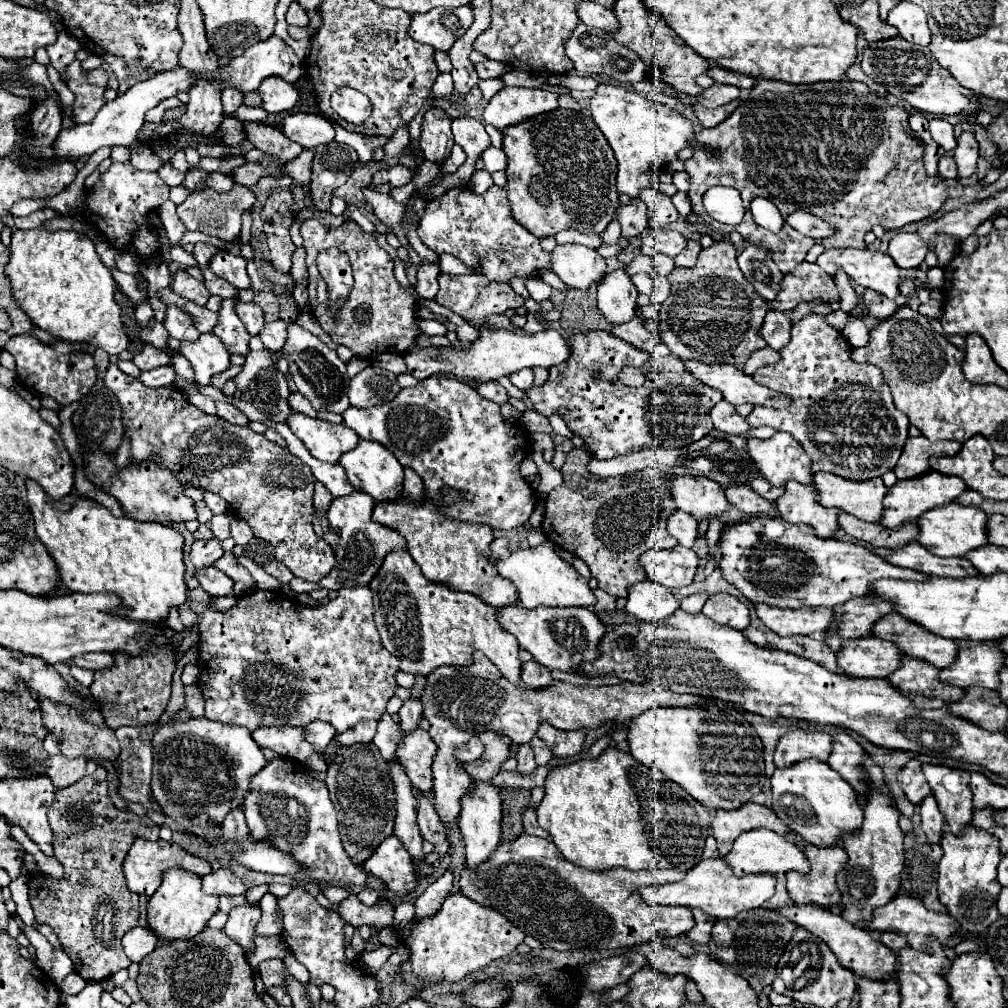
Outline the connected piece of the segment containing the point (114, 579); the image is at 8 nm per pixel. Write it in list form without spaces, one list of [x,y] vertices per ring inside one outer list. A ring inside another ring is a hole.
[[[26,481],[28,503],[34,515],[36,535],[60,569],[70,591],[102,593],[112,591],[122,599],[126,615],[136,621],[160,623],[172,605],[186,601],[182,545],[184,537],[170,525],[114,517],[104,505],[78,497],[70,511],[52,507],[50,497],[36,481]]]

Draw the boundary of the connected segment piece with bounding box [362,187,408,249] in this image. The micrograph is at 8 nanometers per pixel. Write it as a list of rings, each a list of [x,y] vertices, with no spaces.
[[[364,187],[362,193],[364,193],[366,203],[370,203],[374,207],[376,217],[386,227],[392,227],[394,233],[396,233],[396,237],[398,237],[398,241],[402,243],[402,247],[408,249],[408,239],[406,239],[406,235],[404,235],[404,231],[400,227],[402,217],[404,217],[404,205],[402,203],[396,203],[388,193],[380,193],[380,191],[372,189],[372,187]]]

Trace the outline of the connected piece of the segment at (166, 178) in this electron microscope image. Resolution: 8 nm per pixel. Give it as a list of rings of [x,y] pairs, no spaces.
[[[164,163],[160,169],[158,169],[158,175],[160,175],[160,179],[166,183],[166,185],[180,185],[182,181],[184,181],[184,173],[180,173],[180,171],[176,171],[170,163]]]

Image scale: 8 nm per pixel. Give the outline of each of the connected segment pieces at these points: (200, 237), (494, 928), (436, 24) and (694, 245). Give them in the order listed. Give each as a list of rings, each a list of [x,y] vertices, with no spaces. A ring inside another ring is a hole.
[[[186,231],[184,233],[179,245],[185,246],[186,244],[195,244],[198,241],[204,241],[204,243],[212,243],[212,245],[216,245],[216,247],[220,247],[220,249],[226,249],[226,243],[224,241],[218,241],[216,237],[208,237],[208,235],[204,235],[204,233],[200,233],[200,231]]]
[[[460,893],[448,895],[436,915],[414,919],[398,933],[398,941],[410,949],[412,973],[420,983],[458,983],[488,963],[512,955],[522,939],[524,933],[508,923],[504,915],[480,907]]]
[[[464,5],[458,9],[436,7],[426,13],[412,15],[410,37],[414,41],[432,45],[434,49],[448,51],[452,43],[470,27],[472,23],[472,7]]]
[[[688,241],[686,247],[684,247],[684,251],[674,257],[674,263],[680,265],[680,267],[694,267],[694,265],[698,263],[698,253],[700,253],[700,249],[702,249],[702,247],[700,247],[698,241]]]

